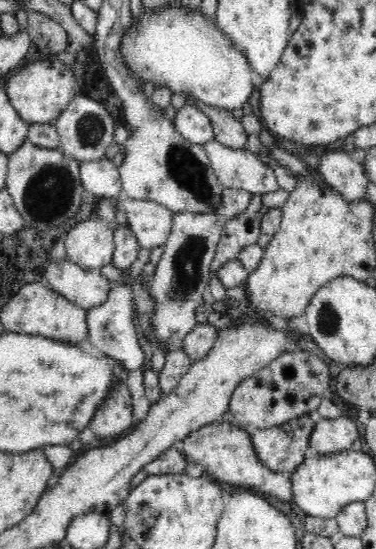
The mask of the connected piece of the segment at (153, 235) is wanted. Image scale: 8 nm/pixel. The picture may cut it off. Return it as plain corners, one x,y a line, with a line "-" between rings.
123,199
115,203
120,220
127,222
141,248
163,247
169,237
173,213
155,201

